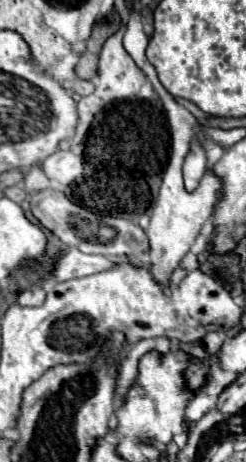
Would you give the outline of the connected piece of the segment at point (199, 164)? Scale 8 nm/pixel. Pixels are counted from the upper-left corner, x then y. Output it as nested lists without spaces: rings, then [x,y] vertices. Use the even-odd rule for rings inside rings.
[[[199,141],[191,143],[191,151],[185,159],[183,165],[183,177],[185,177],[185,187],[187,191],[193,191],[199,185],[199,179],[203,177],[207,169],[207,151],[203,151],[203,145]]]

